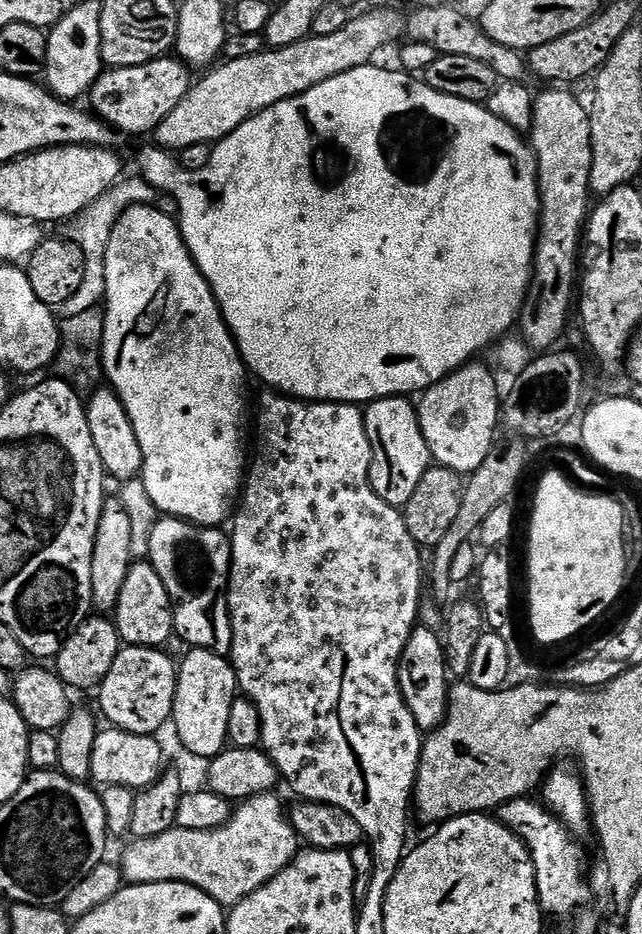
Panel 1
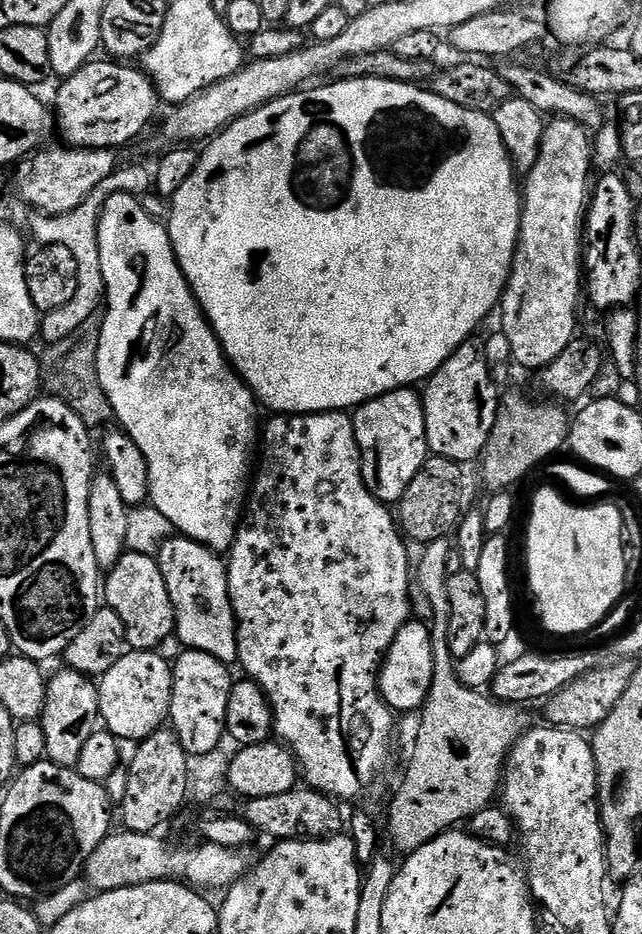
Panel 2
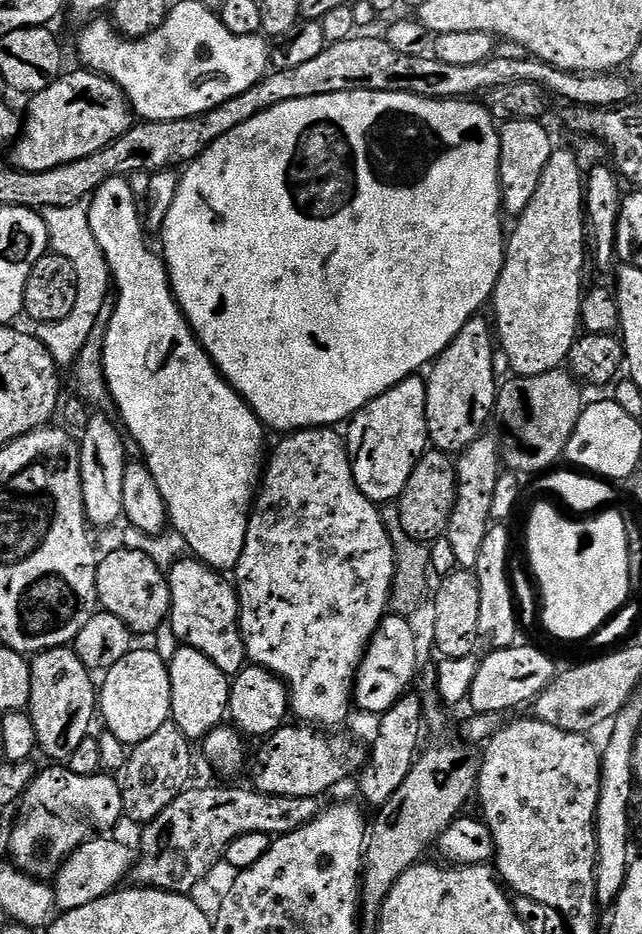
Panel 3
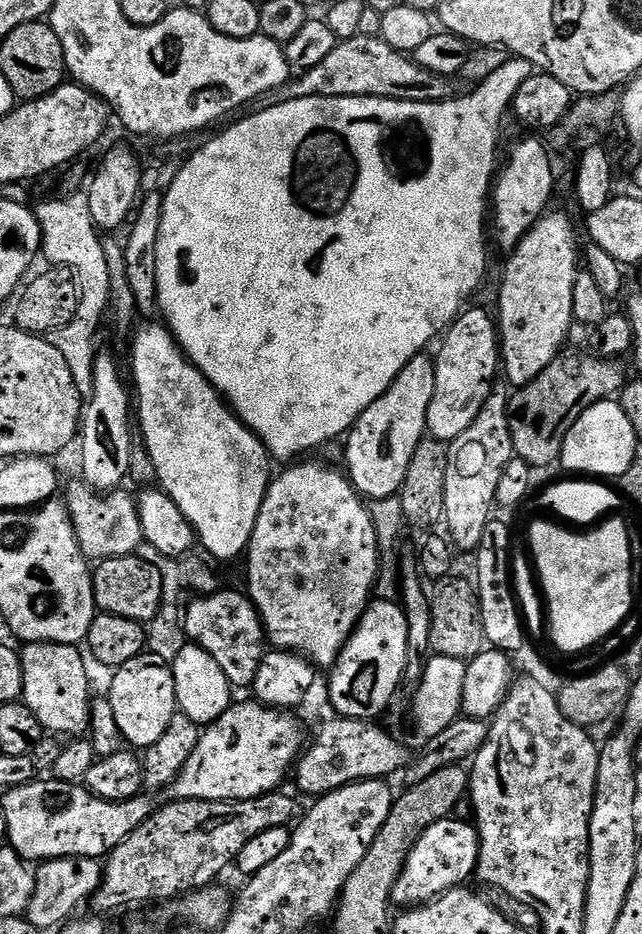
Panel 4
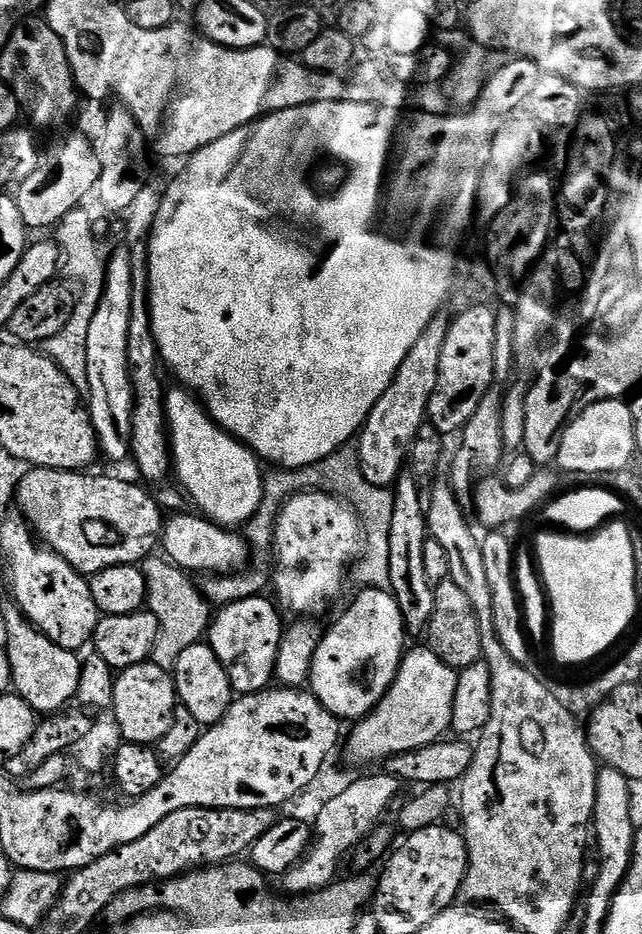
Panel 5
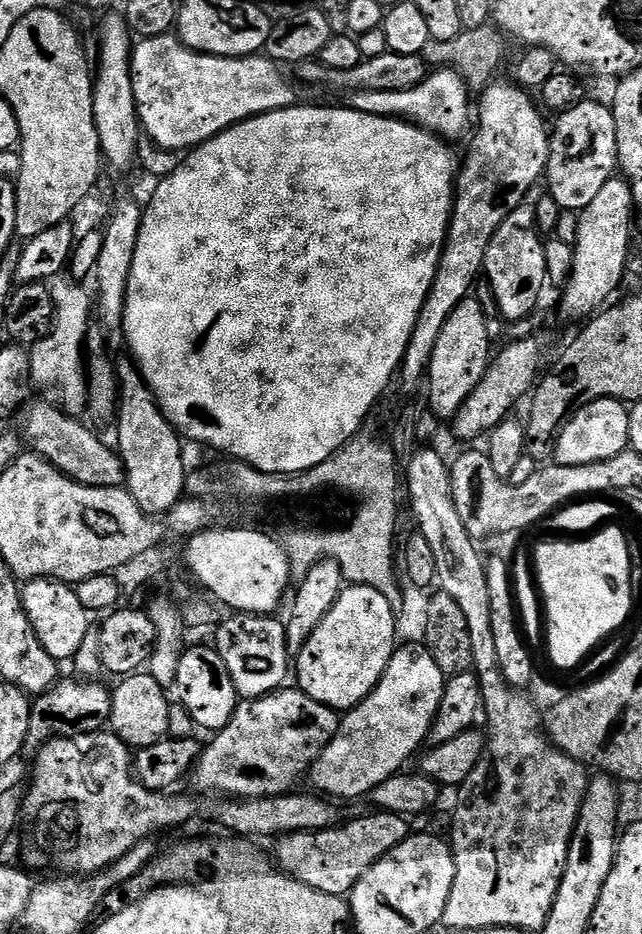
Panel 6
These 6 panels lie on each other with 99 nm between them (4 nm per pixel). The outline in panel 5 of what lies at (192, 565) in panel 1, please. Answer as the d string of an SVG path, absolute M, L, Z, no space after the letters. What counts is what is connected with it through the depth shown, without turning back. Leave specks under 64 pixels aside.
M255 594L245 600L234 601L221 607L208 625L206 643L214 650L214 654L218 654L218 662L222 662L230 678L233 693L240 696L263 692L273 683L276 675L278 646L285 625L280 624L281 609L269 597L268 600L261 594Z

